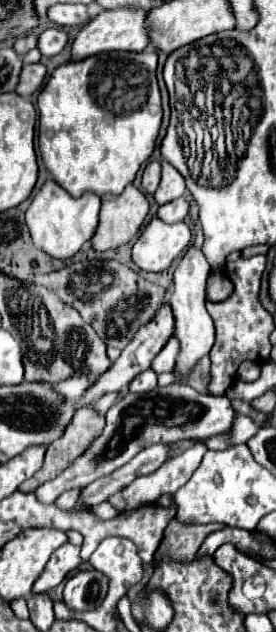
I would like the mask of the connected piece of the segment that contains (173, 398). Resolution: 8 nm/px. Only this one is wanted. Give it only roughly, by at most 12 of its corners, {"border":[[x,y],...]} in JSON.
{"border":[[171,383],[123,395],[101,437],[35,491],[55,501],[147,445],[233,425],[227,397]]}

